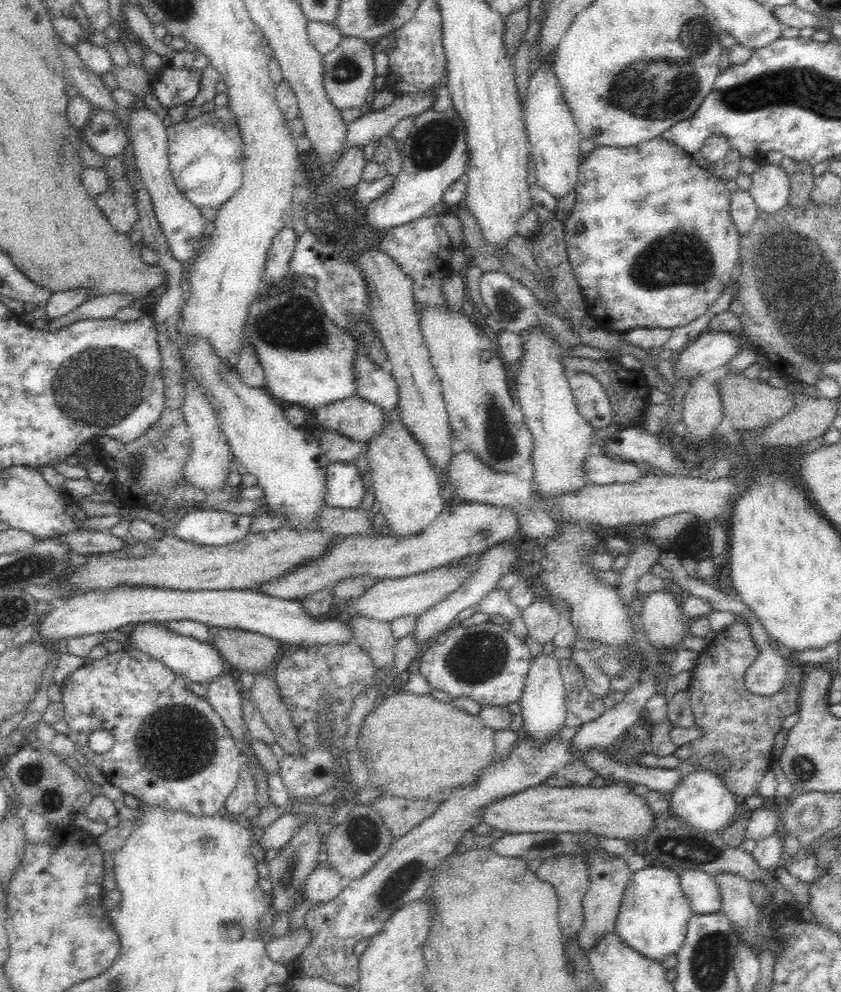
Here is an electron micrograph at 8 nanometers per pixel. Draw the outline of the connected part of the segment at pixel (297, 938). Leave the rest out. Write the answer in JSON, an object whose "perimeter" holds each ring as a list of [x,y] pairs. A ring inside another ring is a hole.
{"perimeter":[[[305,925],[295,933],[286,932],[284,936],[274,937],[265,944],[267,955],[272,962],[286,964],[295,956],[300,956],[312,937]]]}

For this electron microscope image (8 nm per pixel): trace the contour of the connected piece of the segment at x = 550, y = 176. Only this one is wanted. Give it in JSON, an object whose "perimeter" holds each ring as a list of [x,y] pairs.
{"perimeter":[[[546,62],[529,78],[527,97],[524,104],[525,129],[527,132],[530,153],[535,162],[536,188],[549,192],[556,200],[576,188],[578,170],[581,163],[580,141],[582,135],[566,99],[562,96],[557,76],[552,66]]]}

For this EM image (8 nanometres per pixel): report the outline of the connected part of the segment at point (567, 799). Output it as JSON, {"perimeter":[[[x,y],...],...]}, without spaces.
{"perimeter":[[[617,782],[606,787],[593,788],[589,785],[556,788],[540,784],[536,787],[526,788],[523,792],[505,796],[497,801],[488,804],[482,812],[484,823],[507,833],[519,832],[581,832],[601,835],[608,838],[620,838],[626,842],[645,838],[645,836],[656,828],[656,815],[650,811],[646,804],[645,797],[634,794],[634,790]]]}

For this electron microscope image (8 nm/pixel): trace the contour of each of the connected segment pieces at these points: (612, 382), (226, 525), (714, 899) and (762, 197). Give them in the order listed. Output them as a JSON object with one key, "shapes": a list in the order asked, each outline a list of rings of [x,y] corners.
{"shapes":[[[[566,354],[560,358],[560,361],[564,365],[564,372],[568,374],[586,372],[602,383],[610,400],[612,423],[621,428],[639,426],[640,419],[646,416],[646,408],[650,404],[651,389],[641,369],[626,369],[616,364],[615,359],[590,359]]],[[[214,509],[188,511],[170,532],[185,542],[204,547],[240,543],[250,533],[251,515],[236,515]]],[[[700,869],[685,870],[679,873],[679,883],[693,913],[720,912],[721,893],[711,874]]],[[[779,164],[761,165],[751,176],[749,193],[759,212],[777,213],[787,204],[790,192],[790,179]]]]}

